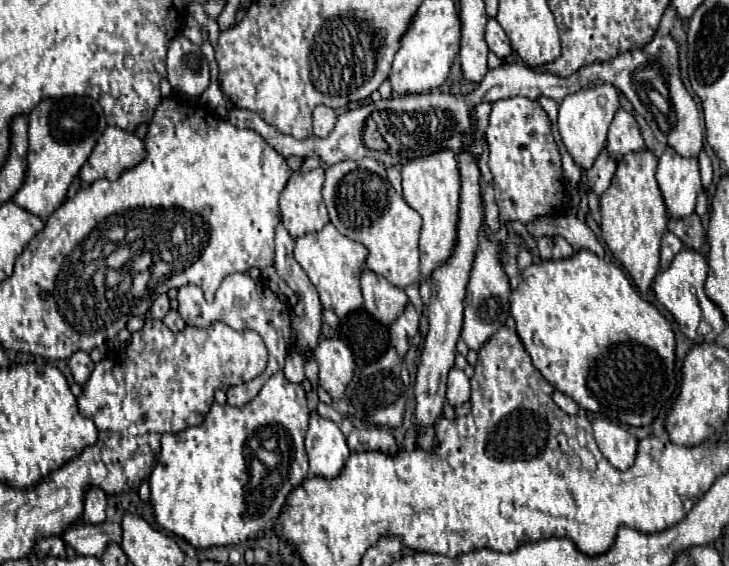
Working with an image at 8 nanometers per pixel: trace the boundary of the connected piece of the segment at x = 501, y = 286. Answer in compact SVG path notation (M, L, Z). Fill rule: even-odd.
M484 225L482 231L480 231L480 249L478 249L476 259L474 259L474 267L472 267L472 275L470 275L470 283L468 283L468 293L466 293L466 299L464 299L462 339L474 351L478 351L488 341L488 337L496 329L500 329L508 319L510 283L508 283L508 277L504 275L500 259L498 259L500 243L486 241L486 237L484 237L486 231L490 231L490 229Z

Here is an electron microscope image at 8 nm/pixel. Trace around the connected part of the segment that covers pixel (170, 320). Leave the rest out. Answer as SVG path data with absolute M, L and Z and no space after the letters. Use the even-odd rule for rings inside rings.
M168 311L168 315L162 319L164 321L164 325L170 329L170 331L174 331L174 333L178 333L178 331L182 331L184 327L186 327L186 323L184 323L184 319L180 317L180 313L178 311Z

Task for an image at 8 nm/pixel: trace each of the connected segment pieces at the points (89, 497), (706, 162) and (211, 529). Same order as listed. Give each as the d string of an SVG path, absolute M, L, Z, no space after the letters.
M88 489L84 497L84 523L96 525L104 521L104 511L106 511L106 493L102 489Z
M706 151L700 153L700 173L702 173L702 187L708 189L710 183L712 183L712 165L710 165L710 159L706 155Z
M282 373L272 375L260 393L242 409L226 405L212 405L204 423L188 427L182 433L166 433L162 437L162 451L150 475L150 505L156 523L196 549L238 545L246 539L264 537L266 525L274 523L282 513L290 491L294 491L308 475L308 457L304 451L304 431L308 431L310 411L306 405L306 391L302 385L292 385Z

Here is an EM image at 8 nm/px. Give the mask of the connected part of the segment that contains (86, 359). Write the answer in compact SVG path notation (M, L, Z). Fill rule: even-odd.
M84 351L74 353L74 355L70 357L70 361L68 361L68 369L70 369L70 373L72 373L74 381L76 381L76 383L80 383L80 385L90 377L92 367L94 367L94 363L92 363L90 355L88 355L88 353L84 353Z

